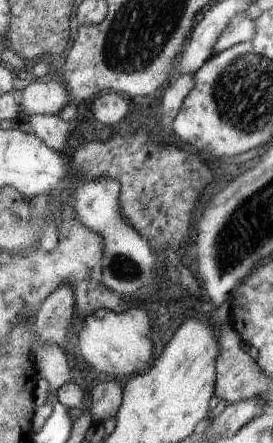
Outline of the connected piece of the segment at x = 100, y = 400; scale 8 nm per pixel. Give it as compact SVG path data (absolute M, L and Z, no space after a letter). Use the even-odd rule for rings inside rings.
M113 377L97 385L91 392L93 424L103 424L108 417L116 417L122 402L123 386Z

